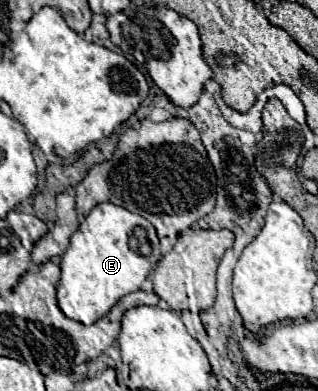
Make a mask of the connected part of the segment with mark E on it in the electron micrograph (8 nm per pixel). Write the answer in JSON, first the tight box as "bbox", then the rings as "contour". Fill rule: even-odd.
{"bbox":[58,202,160,326],"contour":[[[104,202],[92,208],[82,220],[80,228],[72,234],[68,250],[62,254],[60,270],[62,278],[58,284],[58,306],[60,310],[86,326],[100,320],[120,298],[140,290],[150,270],[160,260],[160,242],[154,226],[128,212],[122,206]]]}

